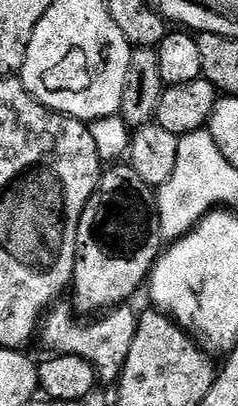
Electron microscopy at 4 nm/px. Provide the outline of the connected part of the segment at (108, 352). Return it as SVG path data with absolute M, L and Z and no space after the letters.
M55 303L47 311L40 325L40 340L42 336L42 344L47 348L47 353L84 358L84 362L88 362L98 372L98 379L103 385L113 385L122 377L124 362L128 362L128 350L132 350L132 340L136 338L139 313L137 311L133 312L130 306L119 306L109 309L97 318L79 318L75 309L69 303L66 303L67 305L62 303Z

